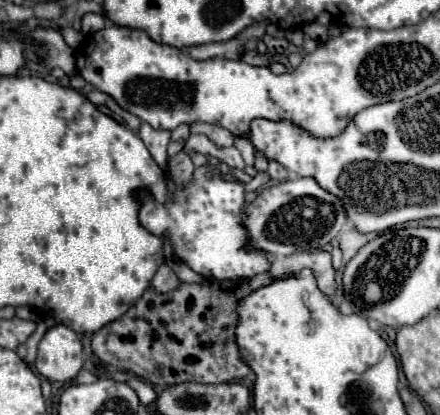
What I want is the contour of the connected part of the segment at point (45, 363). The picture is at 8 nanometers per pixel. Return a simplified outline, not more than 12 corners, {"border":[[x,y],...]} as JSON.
{"border":[[65,325],[43,335],[35,367],[71,381],[83,367],[79,335]]}

